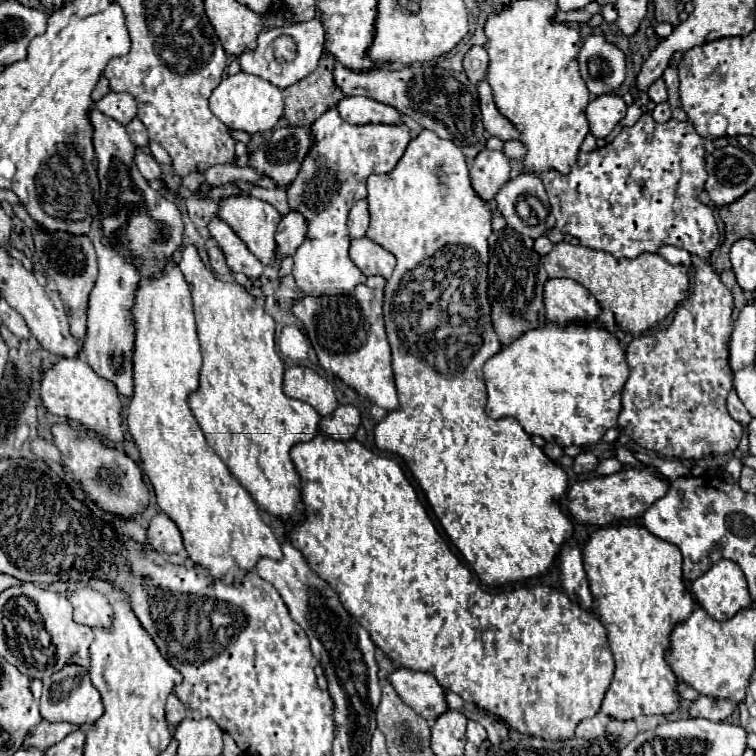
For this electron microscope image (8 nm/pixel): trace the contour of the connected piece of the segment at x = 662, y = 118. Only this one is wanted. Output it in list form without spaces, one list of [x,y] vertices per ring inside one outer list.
[[[664,101],[664,103],[658,103],[652,111],[652,117],[658,121],[658,123],[666,123],[672,119],[672,113],[670,113],[670,105]]]

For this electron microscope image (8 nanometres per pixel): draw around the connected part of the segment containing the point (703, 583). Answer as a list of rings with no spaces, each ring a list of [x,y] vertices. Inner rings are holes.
[[[720,559],[710,571],[696,579],[692,583],[692,593],[708,615],[718,621],[730,619],[740,609],[752,605],[746,577],[730,559]]]

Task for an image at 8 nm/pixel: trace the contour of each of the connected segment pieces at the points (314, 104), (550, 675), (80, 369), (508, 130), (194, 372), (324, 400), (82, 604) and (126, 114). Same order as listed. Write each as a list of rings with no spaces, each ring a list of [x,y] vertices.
[[[328,55],[326,59],[320,59],[312,75],[284,89],[286,119],[316,119],[344,99],[344,93],[340,93],[340,87],[334,83],[332,69],[334,57]]]
[[[318,431],[312,441],[296,443],[290,449],[290,457],[292,457],[292,463],[294,463],[296,473],[300,477],[300,483],[302,483],[304,519],[296,521],[296,523],[280,521],[284,525],[284,533],[286,533],[284,541],[292,543],[306,557],[310,569],[318,577],[322,577],[332,589],[336,589],[344,609],[366,631],[370,631],[368,635],[370,635],[372,643],[376,647],[380,647],[384,651],[384,655],[392,663],[402,665],[402,667],[412,669],[412,671],[432,673],[444,689],[450,689],[450,691],[458,693],[464,701],[474,703],[476,707],[480,707],[486,713],[492,713],[494,717],[500,717],[500,721],[504,721],[506,725],[510,725],[512,729],[516,729],[520,733],[542,737],[542,739],[552,739],[552,741],[570,739],[570,737],[574,737],[574,729],[576,729],[576,725],[582,719],[594,717],[600,711],[604,693],[606,693],[606,689],[608,689],[610,681],[612,681],[612,675],[614,675],[614,657],[612,657],[612,651],[610,651],[610,645],[608,645],[608,637],[606,637],[604,625],[590,611],[580,609],[560,589],[550,589],[550,587],[542,587],[542,585],[531,586],[523,584],[519,587],[514,587],[512,591],[502,591],[502,593],[486,591],[478,583],[478,579],[472,575],[472,571],[450,551],[446,541],[434,529],[434,523],[430,521],[430,517],[428,517],[424,505],[420,503],[414,487],[404,477],[402,467],[394,459],[380,457],[380,455],[368,451],[356,439],[334,441],[334,439],[326,437],[322,431]]]
[[[62,357],[52,369],[48,369],[42,381],[40,397],[50,413],[58,417],[74,419],[82,423],[86,429],[92,429],[94,433],[102,435],[112,443],[120,443],[124,439],[122,401],[116,385],[112,385],[112,381],[104,377],[98,377],[82,357],[72,357],[72,359]]]
[[[480,81],[480,83],[478,83],[478,95],[480,95],[482,123],[484,123],[486,131],[488,131],[492,137],[498,137],[500,141],[518,139],[518,137],[520,137],[520,131],[496,109],[494,99],[492,99],[492,89],[490,89],[488,81]]]
[[[166,263],[164,277],[158,281],[142,281],[134,297],[132,309],[136,321],[136,347],[134,347],[134,395],[128,407],[128,431],[138,445],[142,469],[150,479],[158,507],[176,523],[182,533],[188,557],[208,569],[212,577],[226,585],[240,583],[262,557],[280,561],[282,549],[270,525],[262,519],[252,495],[232,477],[224,461],[206,443],[206,437],[188,407],[188,395],[198,389],[198,373],[202,367],[200,345],[196,337],[192,297],[176,263]]]
[[[292,365],[284,371],[282,389],[288,397],[300,399],[316,409],[318,415],[330,415],[336,407],[336,395],[332,385],[310,367]]]
[[[78,589],[74,593],[66,593],[66,597],[72,601],[74,605],[74,621],[88,625],[88,627],[102,627],[102,629],[112,629],[112,605],[108,603],[108,599],[90,589]]]
[[[108,93],[104,95],[100,101],[96,101],[96,109],[116,121],[120,121],[122,125],[128,125],[136,113],[138,113],[138,107],[136,107],[136,101],[130,93]]]

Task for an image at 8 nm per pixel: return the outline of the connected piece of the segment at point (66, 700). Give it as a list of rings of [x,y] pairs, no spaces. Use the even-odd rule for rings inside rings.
[[[64,665],[60,673],[52,673],[52,677],[46,677],[40,697],[40,715],[46,721],[70,721],[76,725],[90,725],[98,717],[102,717],[104,707],[98,689],[90,681],[90,669],[84,669],[82,665]]]

